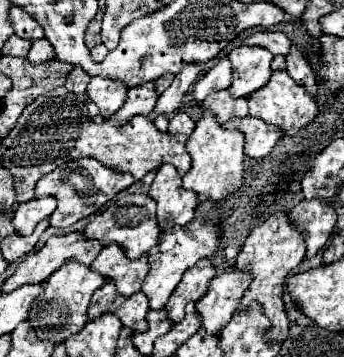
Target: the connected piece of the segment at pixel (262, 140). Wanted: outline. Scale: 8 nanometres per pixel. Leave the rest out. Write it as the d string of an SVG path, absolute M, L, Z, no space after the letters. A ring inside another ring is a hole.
M243 117L227 121L225 129L239 129L245 135L245 155L251 159L263 159L279 141L281 133L275 125L267 125L255 117Z

